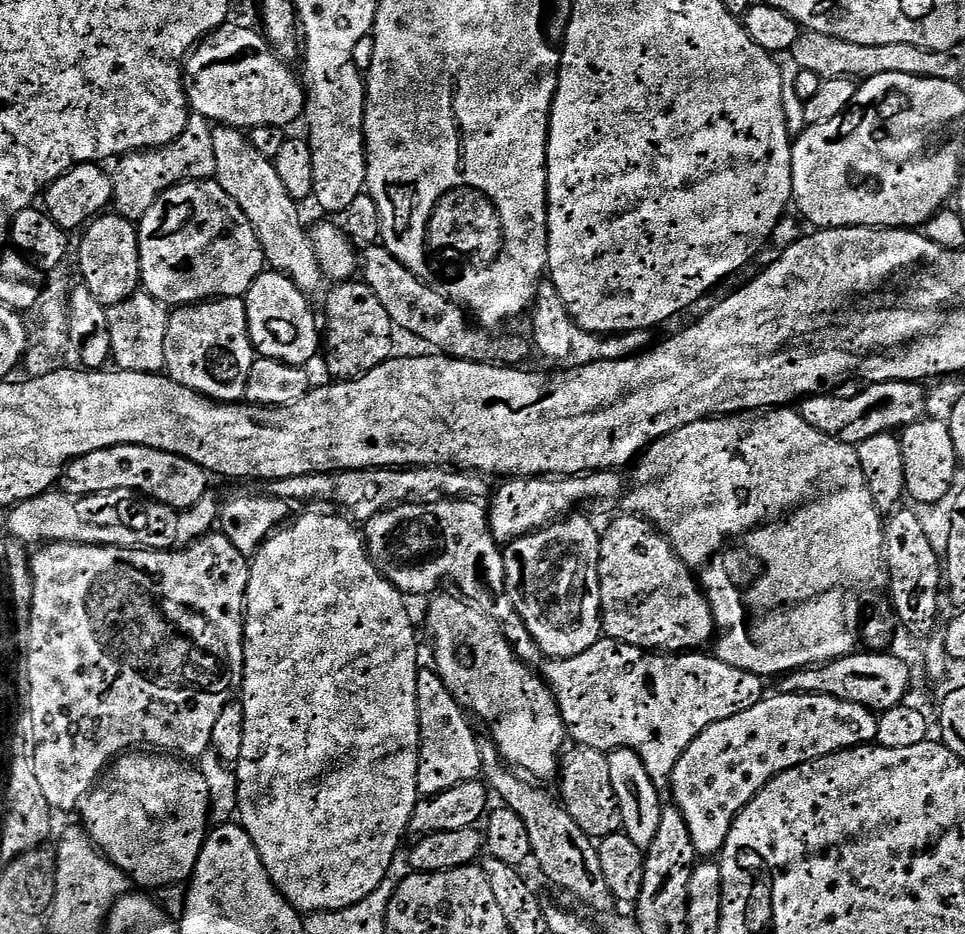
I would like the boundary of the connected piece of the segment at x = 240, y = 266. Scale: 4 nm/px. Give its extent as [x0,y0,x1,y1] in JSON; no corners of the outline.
[138,179,265,307]

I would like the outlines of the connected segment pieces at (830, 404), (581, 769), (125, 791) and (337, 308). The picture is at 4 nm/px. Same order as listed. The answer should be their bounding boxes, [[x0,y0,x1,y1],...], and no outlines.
[[810,380,928,446],[558,746,621,838],[78,750,212,880],[322,281,394,379]]

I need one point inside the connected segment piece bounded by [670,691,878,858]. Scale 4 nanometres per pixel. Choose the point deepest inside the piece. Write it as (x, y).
(726, 766)

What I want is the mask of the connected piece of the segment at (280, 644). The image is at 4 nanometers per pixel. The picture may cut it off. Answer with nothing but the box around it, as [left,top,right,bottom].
[234,516,420,914]

